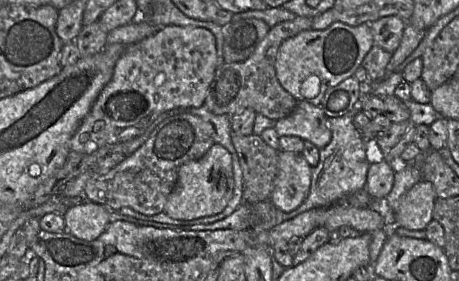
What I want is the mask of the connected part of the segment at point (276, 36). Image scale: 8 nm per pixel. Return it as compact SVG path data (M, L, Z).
M296 16L293 20L278 23L270 28L245 61L223 62L217 66L203 105L216 115L233 116L246 108L275 121L290 115L297 105L297 100L280 85L275 73L275 59L284 40L310 29L311 25L312 19L304 16Z

